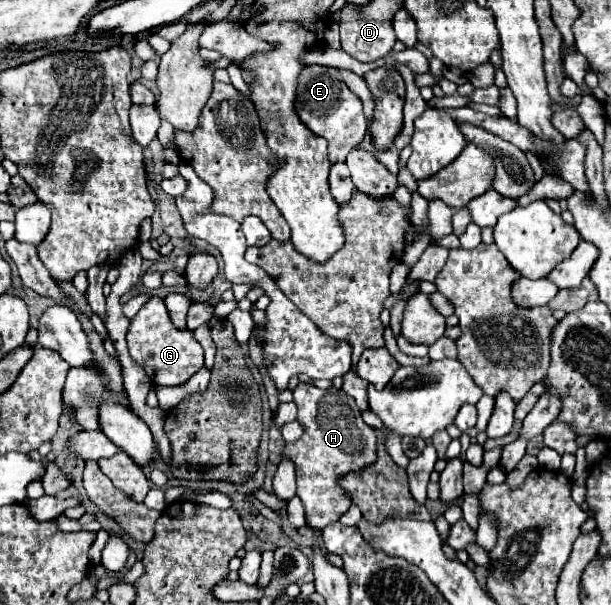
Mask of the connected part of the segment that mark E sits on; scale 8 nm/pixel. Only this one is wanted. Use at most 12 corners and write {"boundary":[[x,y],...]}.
{"boundary":[[306,66],[300,120],[344,162],[368,130],[338,68]]}

